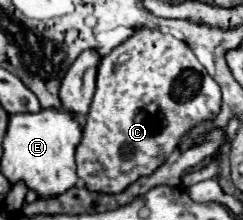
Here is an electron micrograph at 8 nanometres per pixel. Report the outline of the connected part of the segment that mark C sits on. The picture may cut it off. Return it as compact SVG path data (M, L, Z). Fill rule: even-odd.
M152 28L136 30L132 40L120 44L116 56L104 56L102 62L96 50L84 50L68 70L66 78L62 80L60 98L64 108L72 108L72 112L76 114L86 114L90 108L84 124L82 140L76 146L78 176L80 180L84 180L88 190L106 192L106 194L118 194L138 178L150 176L156 168L162 166L168 154L172 154L172 150L178 146L182 136L196 122L210 120L212 116L216 116L216 112L220 112L220 86L198 62L194 52L172 34L162 34L160 30L152 30ZM122 54L130 56L128 62L116 64L118 56Z

